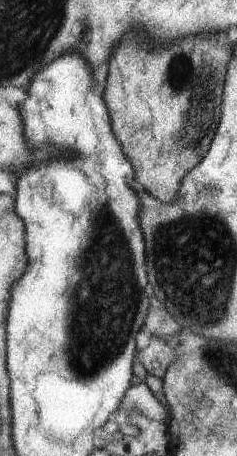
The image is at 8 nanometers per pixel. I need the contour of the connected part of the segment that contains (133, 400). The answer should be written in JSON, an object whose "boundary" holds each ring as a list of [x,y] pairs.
{"boundary":[[[146,382],[134,386],[132,390],[128,390],[128,394],[126,394],[122,406],[120,406],[120,410],[114,414],[114,420],[118,420],[116,430],[124,432],[126,436],[140,436],[142,434],[142,430],[138,426],[132,426],[128,422],[128,410],[132,410],[132,408],[140,408],[146,418],[158,420],[158,422],[162,422],[164,418],[168,418],[166,412],[170,412],[164,406],[160,406],[158,398],[152,394],[152,390],[150,390],[150,386]]]}

